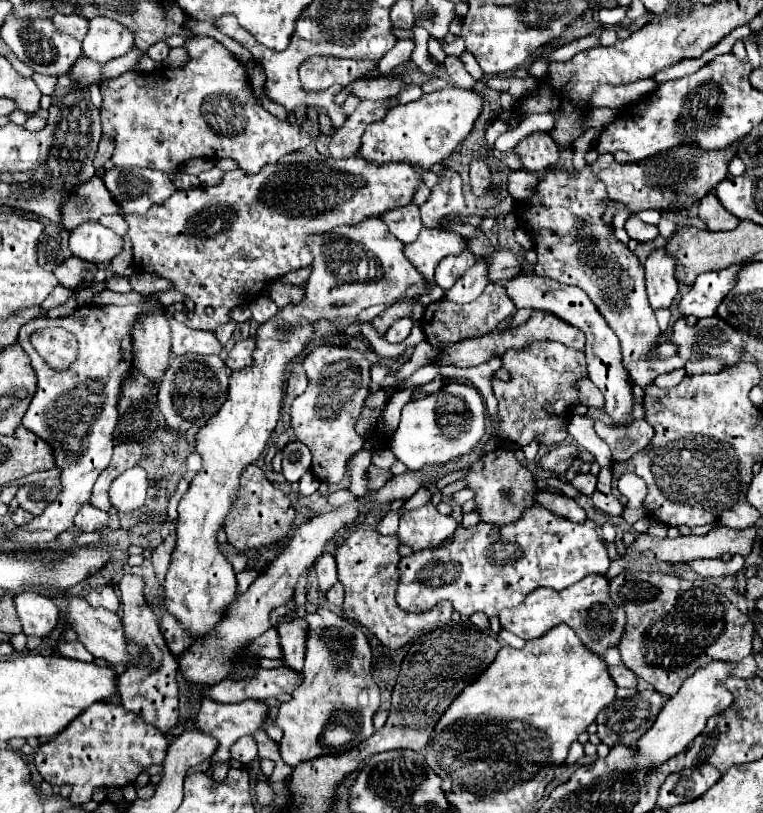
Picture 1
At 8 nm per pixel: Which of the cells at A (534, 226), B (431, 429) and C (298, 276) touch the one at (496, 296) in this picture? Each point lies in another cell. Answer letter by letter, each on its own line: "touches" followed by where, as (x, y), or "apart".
A: apart
B: apart
C: apart

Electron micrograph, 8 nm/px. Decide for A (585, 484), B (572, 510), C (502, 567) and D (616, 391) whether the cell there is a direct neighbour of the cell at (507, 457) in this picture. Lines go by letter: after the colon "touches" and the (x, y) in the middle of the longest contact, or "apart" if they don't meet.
A: apart
B: touches (535, 495)
C: touches (509, 522)
D: apart

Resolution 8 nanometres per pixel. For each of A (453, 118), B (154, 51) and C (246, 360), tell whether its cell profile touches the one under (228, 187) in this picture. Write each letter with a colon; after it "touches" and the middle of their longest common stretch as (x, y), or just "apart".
A: touches (383, 162)
B: apart
C: apart

